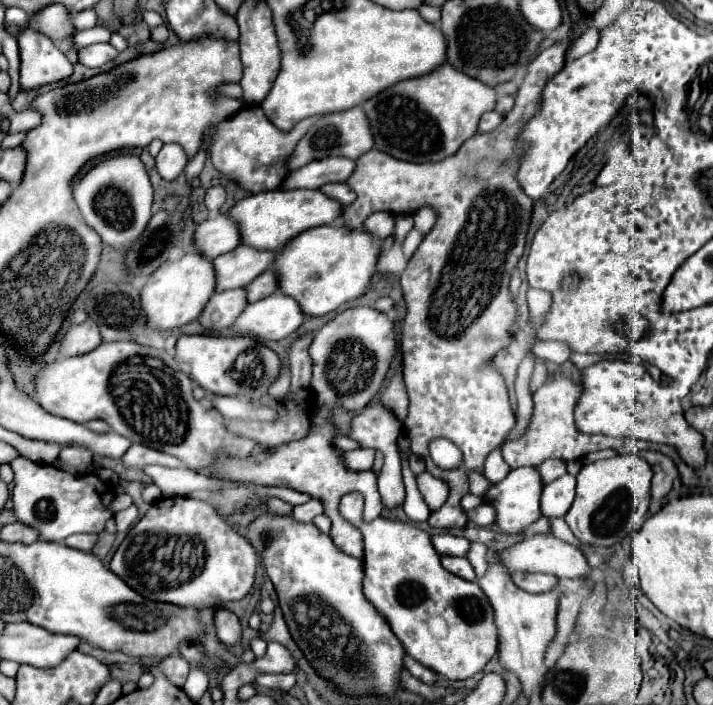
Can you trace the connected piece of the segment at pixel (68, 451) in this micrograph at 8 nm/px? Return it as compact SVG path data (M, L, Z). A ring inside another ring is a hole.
M64 446L60 452L62 468L70 474L86 474L92 462L92 452L86 446Z

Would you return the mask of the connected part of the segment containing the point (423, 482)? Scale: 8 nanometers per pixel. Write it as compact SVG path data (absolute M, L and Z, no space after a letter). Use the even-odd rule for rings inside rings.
M422 472L418 476L418 488L420 488L424 500L428 502L430 510L438 510L446 502L448 492L450 492L448 484L440 478L434 478L430 472Z

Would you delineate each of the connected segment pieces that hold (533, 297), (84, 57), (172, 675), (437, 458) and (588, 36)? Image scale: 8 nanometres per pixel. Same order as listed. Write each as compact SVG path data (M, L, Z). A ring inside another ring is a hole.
M528 290L528 306L530 306L530 324L532 324L532 336L536 334L536 328L540 322L544 322L544 316L548 314L552 304L552 298L544 290Z
M92 44L78 52L78 62L88 68L100 68L106 62L114 60L118 56L118 50L110 44Z
M174 654L174 656L168 656L162 660L162 670L168 674L172 684L182 688L188 678L188 672L190 672L190 662L186 658Z
M438 438L438 440L432 440L430 442L430 454L432 454L432 460L440 466L440 468L456 468L460 464L460 450L454 446L452 450L448 448L448 442L446 438ZM450 452L452 452L452 458L450 458Z
M588 28L588 30L574 42L574 46L570 48L568 60L574 60L574 58L578 58L578 56L588 54L592 48L598 46L598 40L600 40L600 32L598 32L596 28Z

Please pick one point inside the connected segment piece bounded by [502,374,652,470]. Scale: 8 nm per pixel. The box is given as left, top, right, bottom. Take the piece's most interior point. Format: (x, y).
(553, 434)

